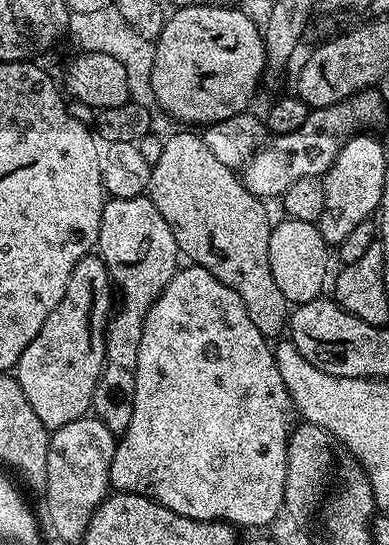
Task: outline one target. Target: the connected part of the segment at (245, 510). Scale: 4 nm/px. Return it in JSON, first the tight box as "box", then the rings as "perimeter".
{"box":[110,265,295,529],"perimeter":[[[196,265],[182,266],[167,285],[167,289],[163,289],[155,305],[151,305],[151,309],[145,315],[143,341],[139,341],[139,361],[135,373],[135,413],[131,413],[131,425],[127,425],[127,429],[117,439],[115,457],[111,461],[110,484],[118,492],[153,499],[159,505],[183,517],[220,519],[233,524],[238,529],[268,528],[271,522],[282,513],[287,503],[284,495],[287,477],[287,441],[294,419],[295,408],[287,393],[287,385],[283,385],[283,377],[277,368],[274,348],[270,340],[266,339],[263,333],[259,333],[259,329],[255,329],[239,293],[223,285],[223,281],[207,273],[207,269]]]}

